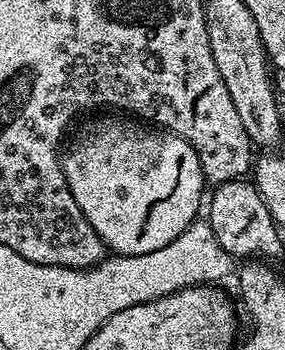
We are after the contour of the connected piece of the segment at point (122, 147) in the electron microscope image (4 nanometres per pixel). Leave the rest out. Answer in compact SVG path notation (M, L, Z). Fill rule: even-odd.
M101 117L98 121L87 122L73 138L68 138L69 146L67 141L59 160L67 179L67 187L79 211L83 211L87 223L95 227L106 250L130 257L159 251L159 247L167 247L171 239L179 239L179 235L183 235L183 231L187 231L187 227L198 220L200 213L197 212L200 209L202 212L201 192L207 189L207 182L205 172L201 170L199 155L195 155L191 143L176 133L146 127L133 119L125 120L129 121L120 121L117 117Z

